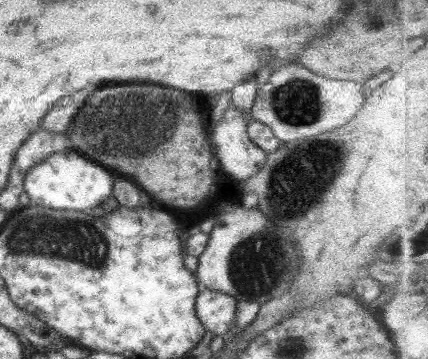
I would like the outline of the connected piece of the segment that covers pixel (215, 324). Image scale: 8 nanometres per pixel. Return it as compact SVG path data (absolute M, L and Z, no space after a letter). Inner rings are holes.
M200 288L194 300L194 309L198 321L205 332L225 339L225 334L234 325L236 300L214 290Z

